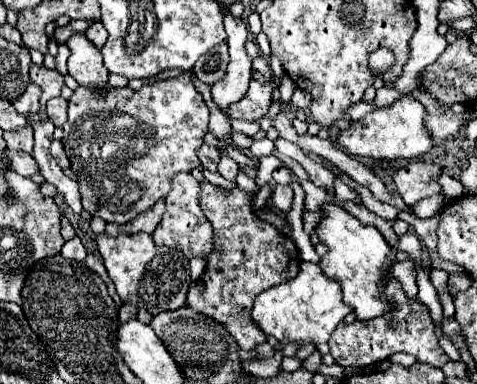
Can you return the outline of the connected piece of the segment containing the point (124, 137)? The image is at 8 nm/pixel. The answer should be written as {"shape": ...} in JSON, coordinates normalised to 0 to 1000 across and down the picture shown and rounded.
{"shape":[[[403,182],[294,234],[277,234],[268,224],[222,234],[164,224],[147,255],[143,313],[130,333],[130,375],[147,417],[147,438],[164,458],[159,474],[172,500],[176,547],[222,578],[264,583],[352,505],[361,490],[361,453],[398,448],[419,432],[415,385],[428,375],[428,354],[436,344],[436,276],[403,219]]]}

